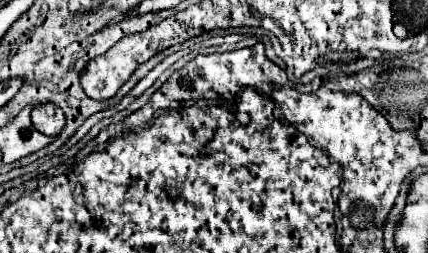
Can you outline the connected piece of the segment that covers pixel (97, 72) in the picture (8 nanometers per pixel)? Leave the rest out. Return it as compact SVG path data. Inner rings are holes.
M140 33L128 35L120 39L112 49L108 49L104 55L94 57L90 65L86 65L86 73L82 75L86 95L98 101L110 99L116 95L116 91L126 83L126 79L134 73L134 69L148 61L148 47L154 47L152 51L162 51L164 47L156 47L156 43L150 43L150 37L146 33L146 45L144 45L144 35L140 39ZM142 41L142 47L140 47Z

